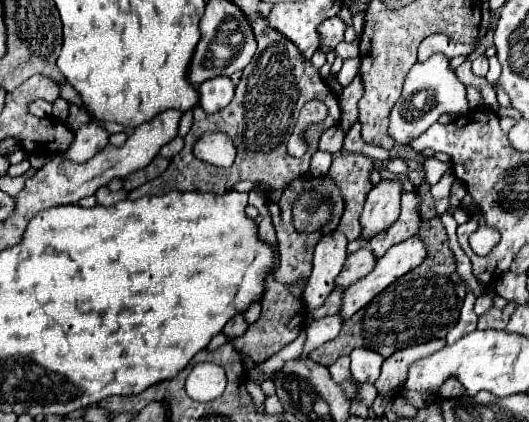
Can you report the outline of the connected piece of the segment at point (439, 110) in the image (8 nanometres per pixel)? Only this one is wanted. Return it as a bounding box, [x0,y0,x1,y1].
[389,53,469,145]

